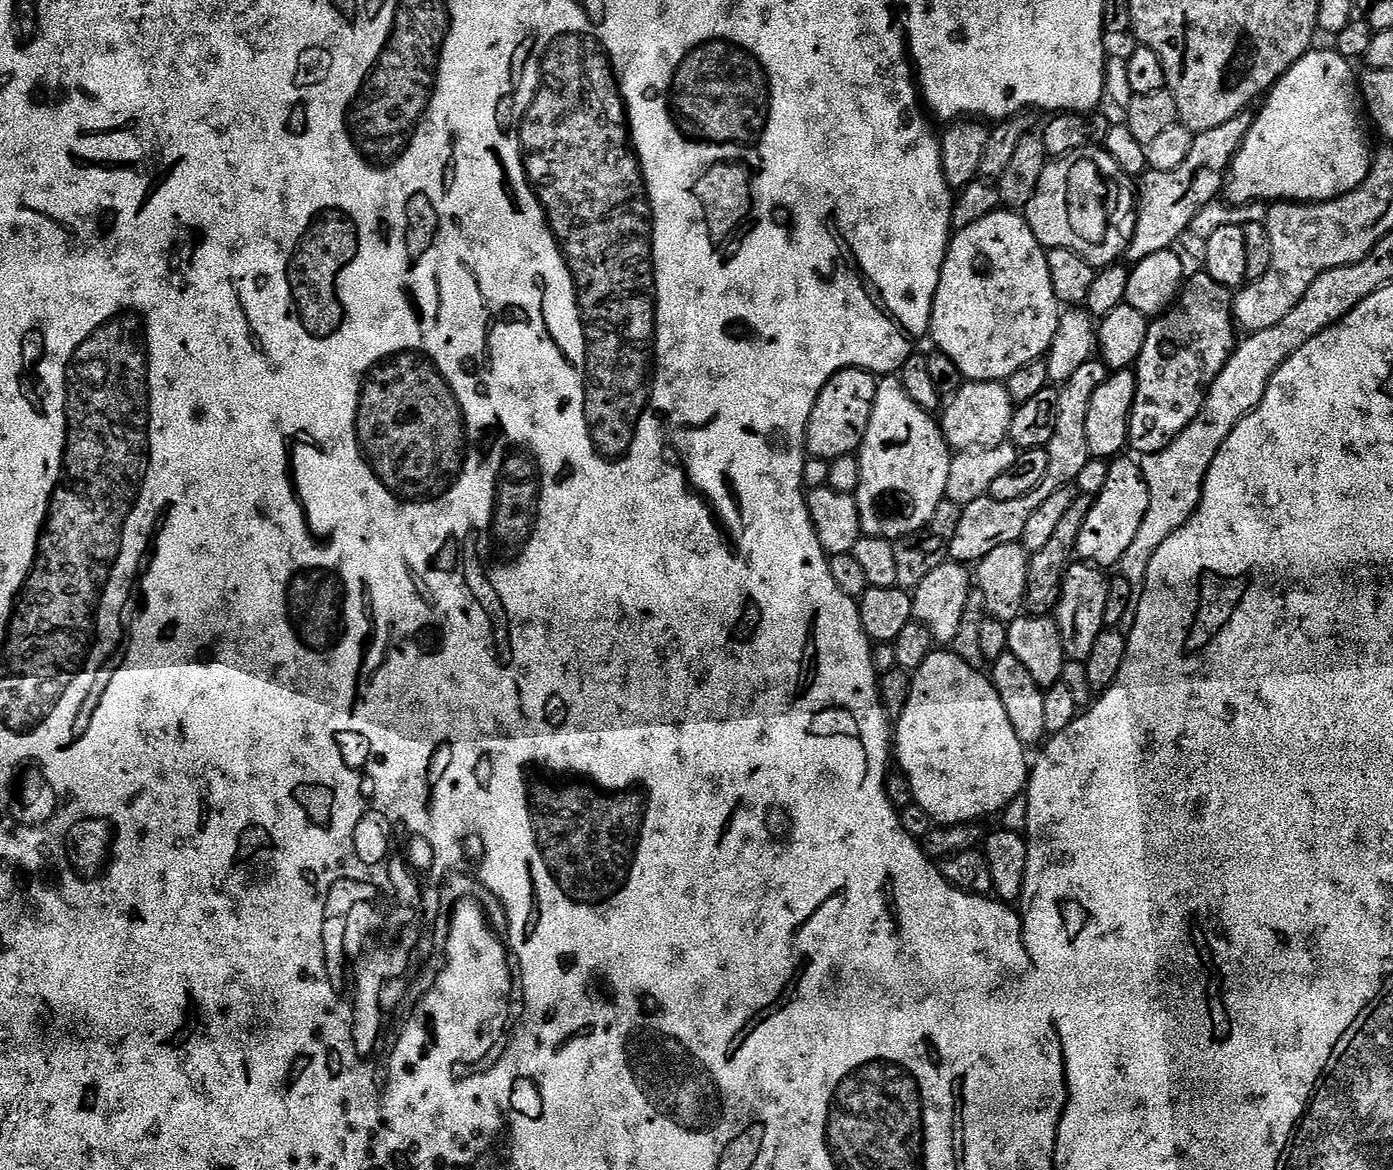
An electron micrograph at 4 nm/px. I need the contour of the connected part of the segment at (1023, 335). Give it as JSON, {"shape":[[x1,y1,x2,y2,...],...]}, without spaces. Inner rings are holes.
{"shape":[[997,210,953,235,932,303,930,340,969,380,1007,381,1014,370,1041,359,1054,342,1062,305,1050,282,1048,253,1016,210]]}

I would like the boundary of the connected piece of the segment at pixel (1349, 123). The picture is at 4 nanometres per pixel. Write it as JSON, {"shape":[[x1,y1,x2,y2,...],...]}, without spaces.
{"shape":[[1310,50,1277,84,1273,84,1266,99,1259,105,1260,113,1255,113,1244,145,1236,151,1228,170,1226,196,1233,205,1250,204,1252,201,1334,200,1354,190,1368,177,1374,152,1368,149,1369,125,1366,123,1366,108,1358,91,1357,73,1352,73,1353,65,1339,52,1316,51]]}

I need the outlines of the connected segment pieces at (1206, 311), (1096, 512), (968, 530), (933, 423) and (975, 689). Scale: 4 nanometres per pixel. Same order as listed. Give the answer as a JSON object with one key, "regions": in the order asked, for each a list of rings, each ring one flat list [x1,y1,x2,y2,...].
{"regions":[[[1197,272,1197,276,1187,277,1176,303,1149,323,1146,346,1142,346,1142,354,1134,365,1136,394,1128,427,1128,448,1140,452,1141,457,1166,450,1166,446,1170,446,1170,442,1174,442,1174,438,1178,438,1178,434,1198,418,1214,378,1218,378,1238,343,1238,328,1232,315,1233,293,1214,282,1207,272]],[[1116,458,1109,463,1106,474,1106,486,1097,494,1092,502,1090,514,1086,514,1086,522,1082,522,1082,530,1078,534,1074,552,1081,561,1087,562,1101,570,1119,565,1122,554,1130,547,1130,542,1138,534,1142,526,1142,518,1146,518,1146,510,1150,506,1150,490,1144,477,1143,467,1132,460]],[[1093,358,1087,360,1081,368,1070,374,1070,378,1059,389,1058,398,1058,426,1054,426,1054,438,1048,443,1048,457,1050,466,1046,470,1046,478,1042,478,1042,486,1030,490,1030,494,1022,494,1022,498,1014,498,1010,502,998,502,987,495,974,502,963,505,958,530,954,530,954,538,948,547,948,555,957,564,965,566,975,565,990,550,997,546,1015,544,1022,538,1022,530,1026,522,1054,494,1054,490,1067,488,1082,474,1082,466,1090,458,1088,451,1088,415,1090,414,1090,398,1094,398,1094,390,1106,382,1110,369,1103,360]],[[884,374,879,377,874,394,874,410,870,414,870,426,860,443,860,473,854,493,858,506,860,530,863,535,891,540,901,540,903,536,923,533,936,518,936,511,946,499,946,478,950,478,950,462,953,453,944,441,937,417,922,410,902,386,899,375]],[[934,650,922,662,922,666,915,669,912,676,912,689,910,698,906,702,906,710,894,724,894,756,900,759,900,768,904,771,904,776,908,779,908,788,912,791,912,796,916,799,916,804,925,812,926,815,940,826,951,826,954,824,970,824,973,822,983,821,983,816,992,816,995,812,1000,812,1016,795,1025,791,1028,777,1030,775,1030,760,1024,757,1026,746,1023,744,1018,735,1014,732,1014,726,1011,725,1010,718,1007,717,1006,709,1002,704,1002,699,998,698,996,687,993,686,991,679,984,676,976,668,971,668,966,661,954,653,952,650]]]}

